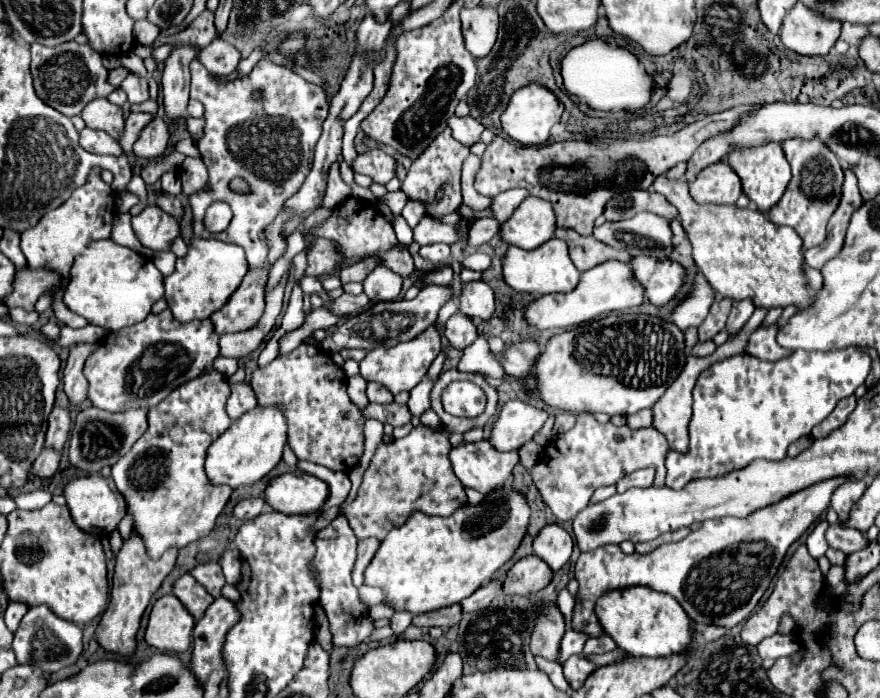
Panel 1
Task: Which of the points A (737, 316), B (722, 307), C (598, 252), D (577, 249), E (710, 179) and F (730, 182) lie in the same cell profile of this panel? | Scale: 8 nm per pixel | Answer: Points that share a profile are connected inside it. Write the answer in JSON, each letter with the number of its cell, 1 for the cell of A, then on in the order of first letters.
{"A":1,"B":2,"C":3,"D":3,"E":4,"F":4}

